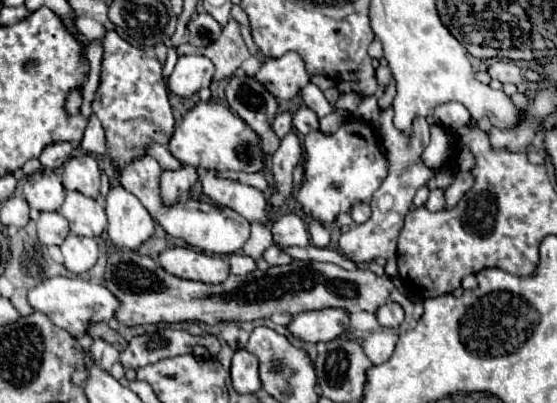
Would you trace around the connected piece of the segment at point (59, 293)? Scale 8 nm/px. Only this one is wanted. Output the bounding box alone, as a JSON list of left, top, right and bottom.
[28,277,114,339]

